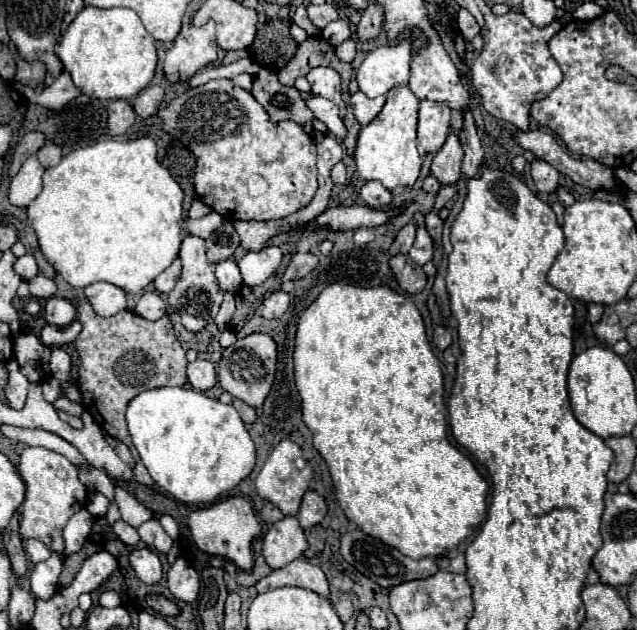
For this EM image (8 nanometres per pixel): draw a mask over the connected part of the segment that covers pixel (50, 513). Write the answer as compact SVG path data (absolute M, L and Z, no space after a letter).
M32 446L22 450L18 470L22 480L26 482L26 498L22 504L22 520L20 520L22 538L42 540L52 552L62 554L64 550L62 530L70 520L70 516L86 506L88 496L86 486L78 480L78 470L62 454Z

